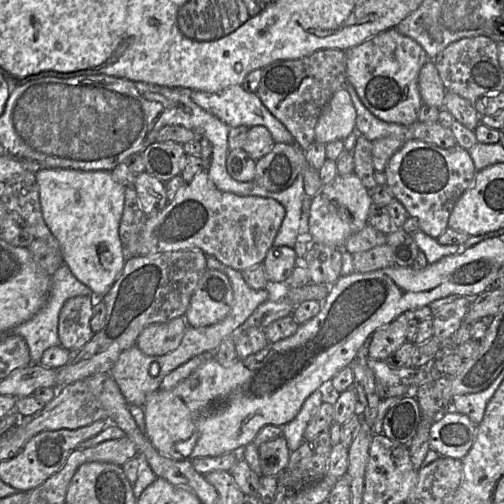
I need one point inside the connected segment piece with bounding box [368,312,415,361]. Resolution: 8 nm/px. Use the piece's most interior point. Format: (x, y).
(389, 338)

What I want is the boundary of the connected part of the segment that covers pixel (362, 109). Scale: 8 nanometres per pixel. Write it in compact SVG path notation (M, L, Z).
M346 83L345 89L349 93L356 110L355 131L359 135L364 136L370 141L388 136L409 138L409 126L388 123L378 119L365 107L352 85Z

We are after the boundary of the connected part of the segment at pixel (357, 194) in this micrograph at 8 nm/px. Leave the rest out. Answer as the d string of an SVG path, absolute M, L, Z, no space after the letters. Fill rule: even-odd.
M355 173L347 176L337 175L312 198L308 232L312 235L313 241L343 248L350 236L368 224L368 214L372 202L371 193Z

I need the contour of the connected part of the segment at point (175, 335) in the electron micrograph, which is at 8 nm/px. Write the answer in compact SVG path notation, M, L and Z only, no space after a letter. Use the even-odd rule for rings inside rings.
M184 317L145 327L137 338L136 346L147 356L162 356L180 345L188 324Z

